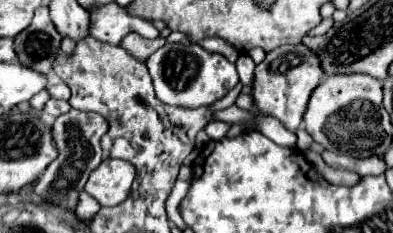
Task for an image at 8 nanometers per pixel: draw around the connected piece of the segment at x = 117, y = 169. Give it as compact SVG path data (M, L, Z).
M108 157L100 163L98 169L90 173L84 191L92 195L100 205L114 207L120 205L130 195L134 177L136 177L136 169L132 167L132 163L124 159Z

